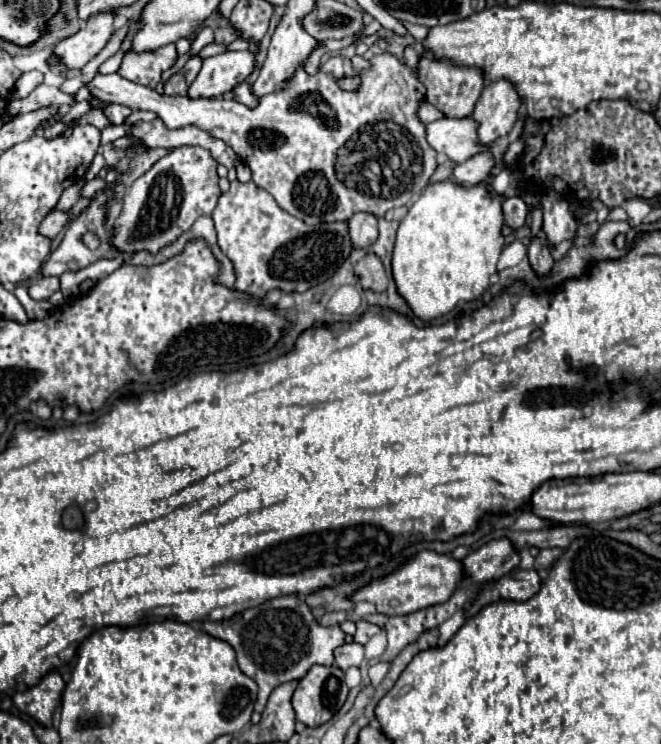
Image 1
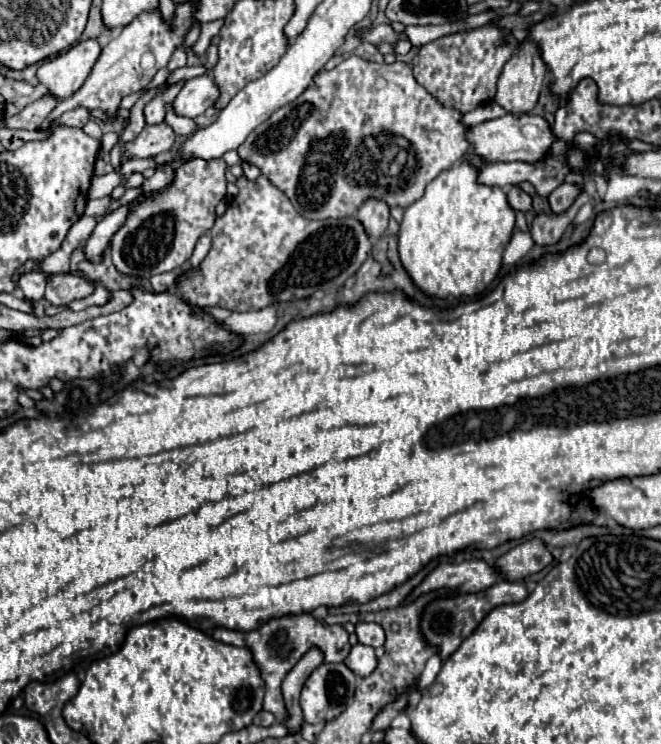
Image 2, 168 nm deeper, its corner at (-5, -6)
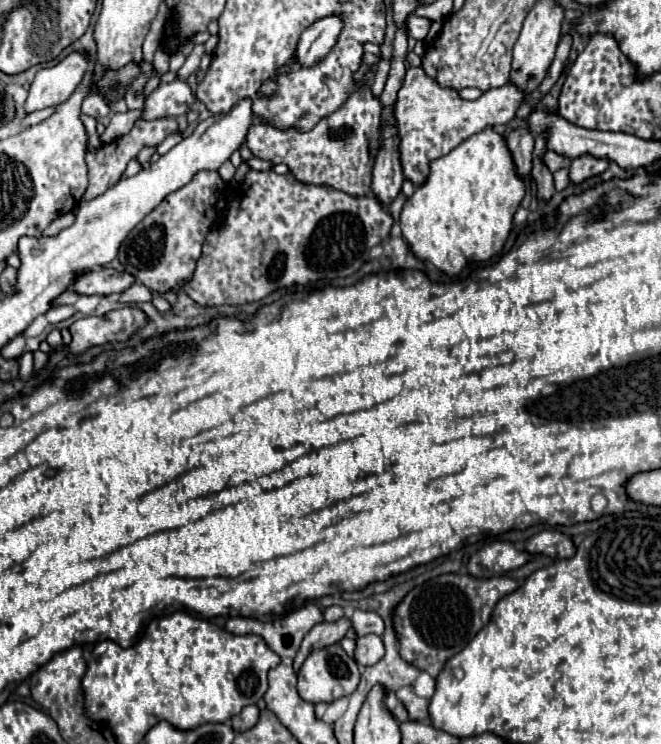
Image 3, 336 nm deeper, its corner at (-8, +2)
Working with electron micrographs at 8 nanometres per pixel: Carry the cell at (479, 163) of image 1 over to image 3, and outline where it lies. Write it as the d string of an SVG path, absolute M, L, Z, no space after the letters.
M547 151L545 157L543 157L543 161L547 163L547 167L549 167L551 171L557 171L557 169L561 169L561 167L569 167L569 165L571 165L571 159L569 159L569 157L565 157L565 155L561 155L561 153L555 153L555 151Z

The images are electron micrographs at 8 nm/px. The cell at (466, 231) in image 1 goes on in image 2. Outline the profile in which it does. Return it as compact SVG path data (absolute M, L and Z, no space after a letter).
M458 163L454 165L452 169L448 171L442 171L428 187L426 187L426 193L414 201L406 211L404 211L404 219L400 223L400 233L398 233L398 251L400 251L400 261L406 269L406 273L410 275L410 279L414 281L414 285L424 293L424 295L430 295L430 297L436 297L436 299L446 299L448 295L452 297L474 297L474 295L480 295L484 293L484 289L494 281L494 277L498 275L498 269L502 265L502 253L512 237L512 229L514 229L514 211L510 209L508 201L506 201L506 193L500 189L500 187L482 187L478 183L474 183L478 171L474 167L470 167L468 163Z

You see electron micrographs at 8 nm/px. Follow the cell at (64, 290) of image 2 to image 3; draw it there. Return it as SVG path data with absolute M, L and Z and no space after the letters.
M97 267L97 271L91 271L89 275L81 275L77 283L73 285L75 293L81 295L111 295L111 293L123 293L135 283L135 277L127 271L115 271L111 267Z

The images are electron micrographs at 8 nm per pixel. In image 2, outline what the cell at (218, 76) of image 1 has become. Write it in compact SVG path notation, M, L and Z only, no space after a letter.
M202 75L186 81L178 97L174 99L174 111L186 117L198 117L212 107L220 97L220 87L212 75Z

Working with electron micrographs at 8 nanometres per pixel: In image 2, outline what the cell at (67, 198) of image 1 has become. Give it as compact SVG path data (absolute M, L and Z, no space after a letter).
M108 173L108 175L100 175L92 179L90 185L90 199L102 199L108 197L112 193L112 189L120 183L120 173Z

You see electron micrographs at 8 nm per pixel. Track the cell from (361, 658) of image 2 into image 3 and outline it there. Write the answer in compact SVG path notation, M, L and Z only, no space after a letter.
M363 635L357 639L357 649L355 649L357 663L375 665L383 653L385 649L383 649L383 641L379 635Z

